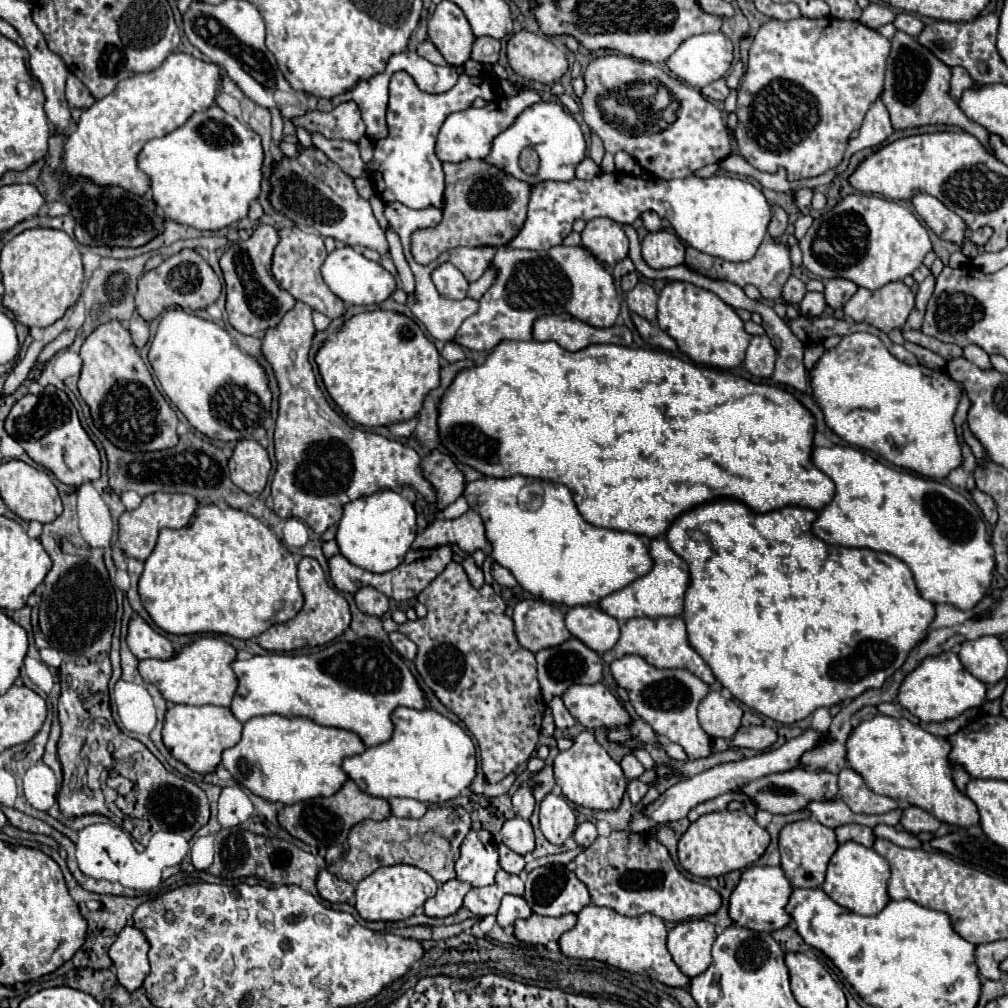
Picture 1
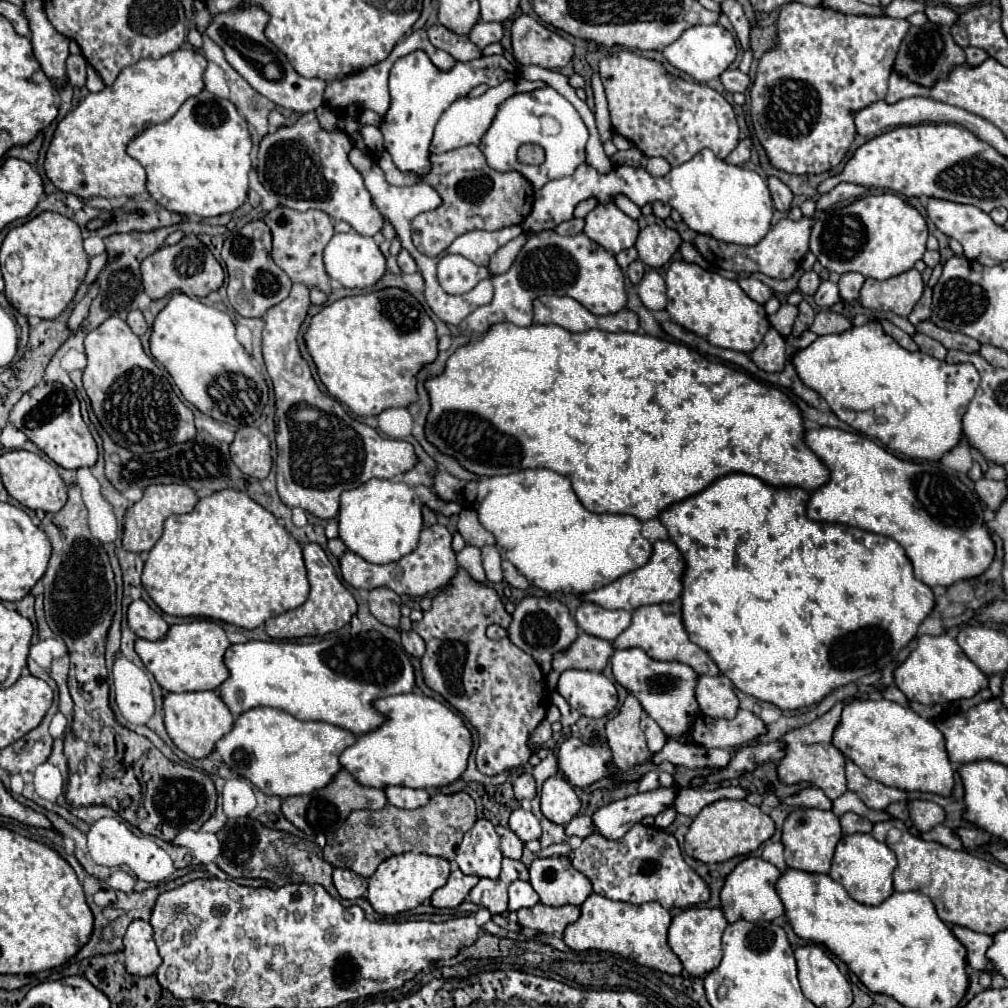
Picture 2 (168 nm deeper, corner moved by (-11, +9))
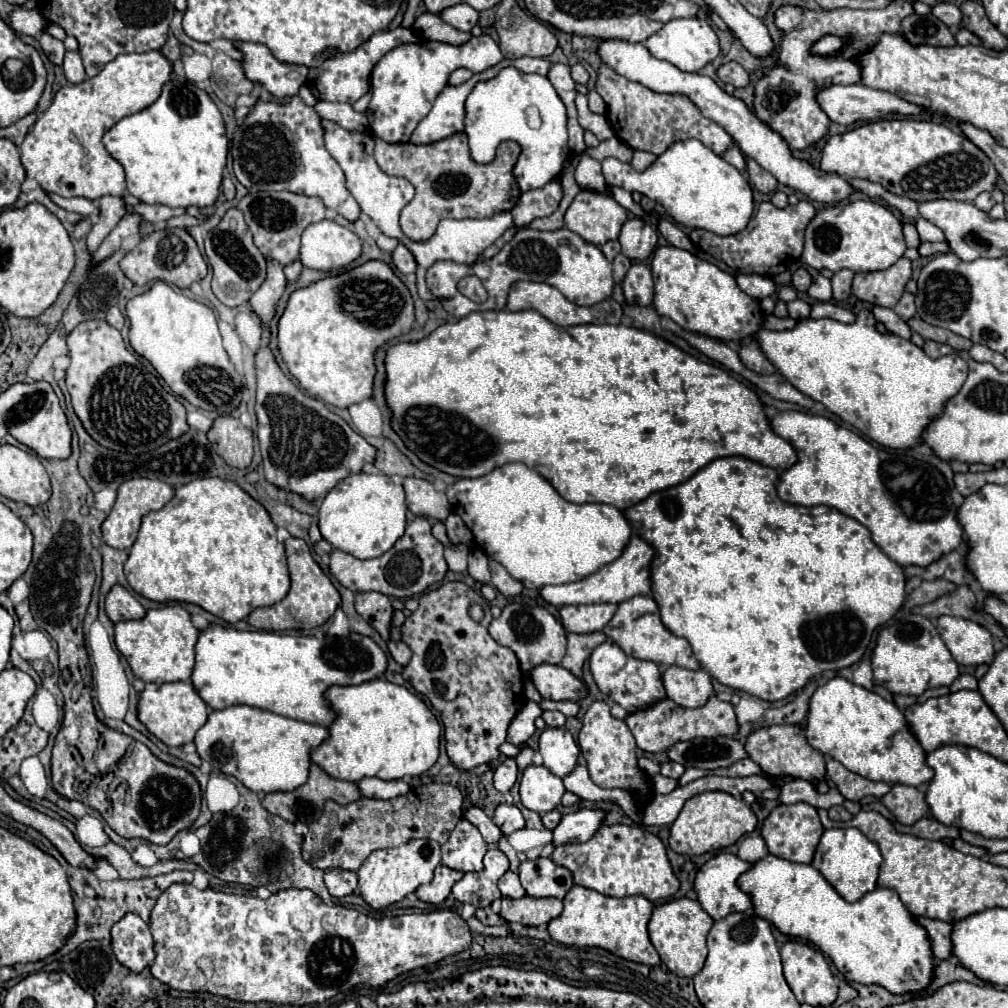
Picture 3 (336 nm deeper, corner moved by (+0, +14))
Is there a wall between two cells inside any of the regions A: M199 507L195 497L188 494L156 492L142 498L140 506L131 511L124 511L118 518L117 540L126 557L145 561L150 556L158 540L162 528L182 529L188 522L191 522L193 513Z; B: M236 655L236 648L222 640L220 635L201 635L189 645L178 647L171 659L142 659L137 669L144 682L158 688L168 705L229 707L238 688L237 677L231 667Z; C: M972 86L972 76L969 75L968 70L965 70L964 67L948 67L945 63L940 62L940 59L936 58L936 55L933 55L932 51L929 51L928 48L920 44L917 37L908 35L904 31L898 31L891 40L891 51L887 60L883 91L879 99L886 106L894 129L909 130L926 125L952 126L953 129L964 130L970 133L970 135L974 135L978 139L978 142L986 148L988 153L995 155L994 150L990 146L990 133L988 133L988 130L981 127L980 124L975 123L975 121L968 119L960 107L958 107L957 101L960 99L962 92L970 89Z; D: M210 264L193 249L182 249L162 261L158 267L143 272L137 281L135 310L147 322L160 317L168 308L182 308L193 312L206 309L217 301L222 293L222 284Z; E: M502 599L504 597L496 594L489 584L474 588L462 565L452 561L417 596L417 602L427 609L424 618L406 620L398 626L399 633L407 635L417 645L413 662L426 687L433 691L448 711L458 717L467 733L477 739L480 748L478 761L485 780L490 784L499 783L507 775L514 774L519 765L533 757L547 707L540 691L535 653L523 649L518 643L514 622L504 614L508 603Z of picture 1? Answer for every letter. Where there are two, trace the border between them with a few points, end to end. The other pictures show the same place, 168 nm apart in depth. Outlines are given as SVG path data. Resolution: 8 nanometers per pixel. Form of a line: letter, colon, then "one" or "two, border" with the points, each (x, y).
A: one
B: one
C: two, border (951, 68), (948, 85), (949, 95), (956, 102)
D: one
E: one

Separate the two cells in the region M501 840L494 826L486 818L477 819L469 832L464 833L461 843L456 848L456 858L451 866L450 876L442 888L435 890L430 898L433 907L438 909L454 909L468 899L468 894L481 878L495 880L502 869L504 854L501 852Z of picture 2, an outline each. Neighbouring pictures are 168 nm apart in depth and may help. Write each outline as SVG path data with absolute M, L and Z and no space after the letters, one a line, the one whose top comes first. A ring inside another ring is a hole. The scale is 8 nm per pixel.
M486 818L477 819L457 845L454 865L463 874L495 880L501 872L504 860L500 844L496 826Z
M455 865L451 866L450 876L442 888L435 890L430 898L433 907L454 909L468 899L468 894L479 882L478 876L463 874Z

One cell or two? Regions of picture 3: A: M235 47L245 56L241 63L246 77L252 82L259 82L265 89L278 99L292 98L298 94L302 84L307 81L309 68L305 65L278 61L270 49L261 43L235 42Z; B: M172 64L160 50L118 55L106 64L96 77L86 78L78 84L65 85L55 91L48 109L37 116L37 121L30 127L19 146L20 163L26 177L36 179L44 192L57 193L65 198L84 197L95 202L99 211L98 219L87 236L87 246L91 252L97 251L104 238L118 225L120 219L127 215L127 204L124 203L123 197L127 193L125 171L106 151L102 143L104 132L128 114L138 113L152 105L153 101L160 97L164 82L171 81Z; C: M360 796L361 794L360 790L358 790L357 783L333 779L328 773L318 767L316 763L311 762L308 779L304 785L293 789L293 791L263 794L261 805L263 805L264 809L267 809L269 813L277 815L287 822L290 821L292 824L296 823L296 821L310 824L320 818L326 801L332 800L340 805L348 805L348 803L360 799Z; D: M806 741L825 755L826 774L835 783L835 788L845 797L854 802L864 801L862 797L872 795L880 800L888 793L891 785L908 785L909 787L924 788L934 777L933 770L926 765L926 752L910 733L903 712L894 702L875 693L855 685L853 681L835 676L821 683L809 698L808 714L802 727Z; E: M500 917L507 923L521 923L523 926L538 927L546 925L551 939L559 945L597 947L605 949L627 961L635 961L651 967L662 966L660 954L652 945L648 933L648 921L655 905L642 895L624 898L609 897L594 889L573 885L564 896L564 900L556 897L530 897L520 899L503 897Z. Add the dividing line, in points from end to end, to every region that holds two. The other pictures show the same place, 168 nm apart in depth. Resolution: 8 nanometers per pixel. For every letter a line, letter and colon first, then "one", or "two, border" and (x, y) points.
A: one
B: two, border (122, 196), (106, 194), (100, 196), (95, 202)
C: one
D: two, border (825, 756), (839, 760), (849, 770), (861, 776), (871, 780), (881, 780), (890, 786)
E: two, border (563, 900), (562, 910), (547, 925)

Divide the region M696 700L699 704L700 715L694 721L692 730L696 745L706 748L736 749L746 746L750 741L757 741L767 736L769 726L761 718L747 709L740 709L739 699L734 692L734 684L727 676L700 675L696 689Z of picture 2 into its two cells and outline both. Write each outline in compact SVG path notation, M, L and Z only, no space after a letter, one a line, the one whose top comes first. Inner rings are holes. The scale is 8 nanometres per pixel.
M700 675L696 700L700 713L710 718L732 720L740 709L734 684L724 675Z
M739 709L732 720L710 718L698 715L692 730L696 745L706 748L736 749L767 736L769 726L747 709Z

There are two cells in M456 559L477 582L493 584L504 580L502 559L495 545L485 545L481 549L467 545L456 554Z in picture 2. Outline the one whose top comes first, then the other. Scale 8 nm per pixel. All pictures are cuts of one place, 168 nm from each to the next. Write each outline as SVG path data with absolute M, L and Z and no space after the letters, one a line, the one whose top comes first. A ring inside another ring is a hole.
M467 545L456 554L458 565L461 565L473 579L480 583L488 583L482 564L482 552L477 546Z
M485 545L481 548L482 564L489 584L503 581L502 559L495 545Z

